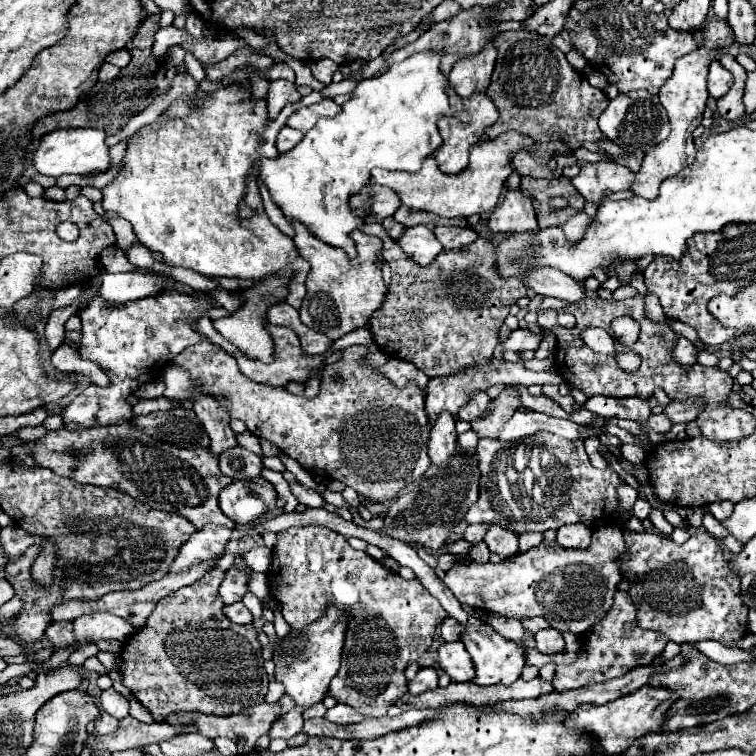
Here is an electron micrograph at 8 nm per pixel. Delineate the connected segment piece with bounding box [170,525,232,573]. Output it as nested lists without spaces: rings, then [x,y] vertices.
[[[206,525],[206,529],[198,529],[180,549],[176,561],[170,567],[170,573],[180,573],[196,563],[212,563],[222,553],[226,543],[230,541],[232,529],[226,529],[224,525]]]

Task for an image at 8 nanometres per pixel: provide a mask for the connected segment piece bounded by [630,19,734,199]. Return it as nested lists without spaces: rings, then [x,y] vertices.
[[[712,19],[706,21],[700,29],[702,41],[698,45],[696,51],[692,51],[692,55],[684,55],[676,61],[674,73],[672,77],[666,81],[666,85],[660,89],[658,97],[660,103],[664,105],[664,109],[668,111],[670,117],[670,137],[666,141],[662,141],[660,145],[656,145],[650,153],[646,153],[642,169],[636,173],[636,181],[630,187],[630,191],[634,195],[646,197],[646,199],[654,199],[658,197],[658,187],[662,185],[662,181],[666,177],[672,177],[674,173],[680,173],[686,165],[690,165],[690,161],[694,161],[694,141],[692,141],[692,131],[700,125],[702,121],[702,111],[706,107],[706,99],[708,99],[708,91],[706,91],[706,79],[708,79],[708,67],[710,63],[716,59],[716,51],[722,47],[728,47],[734,43],[734,31],[730,29],[728,21],[722,19]]]

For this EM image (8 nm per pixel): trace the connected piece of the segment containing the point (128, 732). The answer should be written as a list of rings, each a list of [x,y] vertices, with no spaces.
[[[124,717],[120,721],[122,723],[114,733],[102,737],[88,737],[86,745],[90,745],[92,751],[124,751],[124,749],[150,745],[150,743],[160,743],[174,735],[196,733],[194,725],[170,725],[170,723],[144,725],[134,717]]]

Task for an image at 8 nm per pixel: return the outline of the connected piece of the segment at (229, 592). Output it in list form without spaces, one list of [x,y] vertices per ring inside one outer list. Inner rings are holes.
[[[236,557],[232,569],[226,571],[226,577],[220,585],[220,597],[226,605],[230,603],[236,603],[236,601],[242,601],[242,597],[246,595],[246,579],[248,579],[248,567],[246,567],[246,561],[244,557]]]

